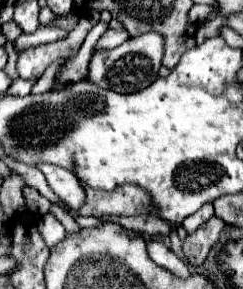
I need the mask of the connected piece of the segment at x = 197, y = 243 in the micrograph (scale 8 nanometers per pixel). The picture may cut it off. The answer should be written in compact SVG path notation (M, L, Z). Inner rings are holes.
M213 216L205 224L201 224L193 234L189 234L183 240L183 252L185 252L187 262L201 264L207 258L209 250L219 242L223 230L225 230L225 222L217 216Z

